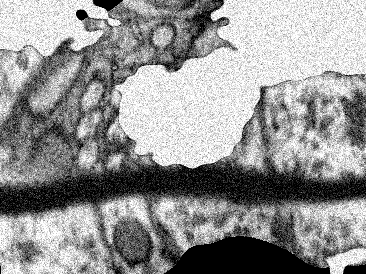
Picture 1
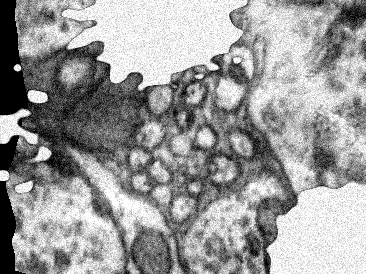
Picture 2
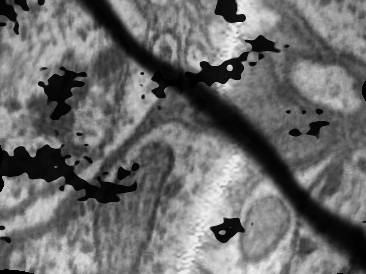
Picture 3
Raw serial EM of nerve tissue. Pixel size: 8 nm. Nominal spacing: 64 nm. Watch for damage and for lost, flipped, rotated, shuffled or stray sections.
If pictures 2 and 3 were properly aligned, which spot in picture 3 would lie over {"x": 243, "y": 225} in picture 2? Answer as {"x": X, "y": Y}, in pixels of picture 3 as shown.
{"x": 188, "y": 166}

